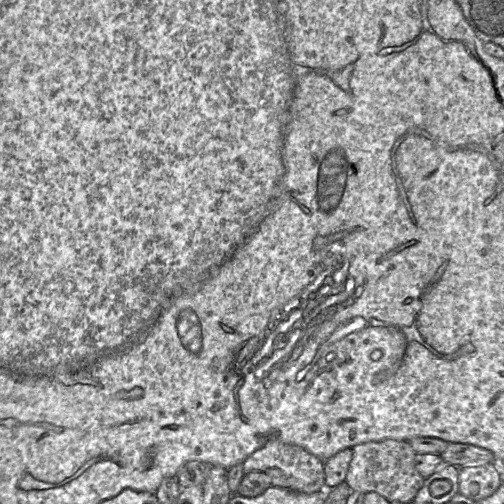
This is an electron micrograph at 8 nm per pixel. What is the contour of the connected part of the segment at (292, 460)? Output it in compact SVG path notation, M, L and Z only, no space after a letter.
M271 440L246 458L242 465L244 474L268 468L280 469L288 480L287 489L297 493L311 494L326 489L324 462L300 446Z

